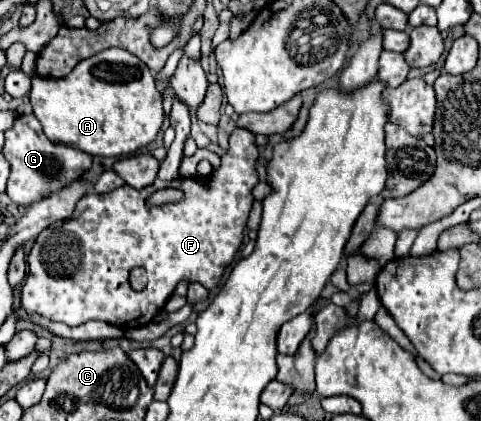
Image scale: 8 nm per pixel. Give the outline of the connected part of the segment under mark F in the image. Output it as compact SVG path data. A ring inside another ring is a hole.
M237 127L229 137L229 151L221 157L221 167L211 175L211 183L201 183L197 179L185 177L173 181L155 179L155 183L145 189L123 185L121 189L103 195L85 195L73 211L75 217L53 223L39 233L27 259L27 279L21 287L21 307L29 315L37 313L69 327L99 319L121 329L131 329L153 321L153 317L163 311L165 301L173 295L181 279L187 279L189 283L197 281L205 289L213 289L235 259L235 253L239 251L239 245L243 241L243 227L253 203L251 189L259 181L255 173L257 159L259 151L255 145L255 137L249 131ZM169 187L183 191L183 199L165 205L147 203L149 195ZM133 267L143 267L147 271L149 281L143 291L135 291L129 285L129 273Z

